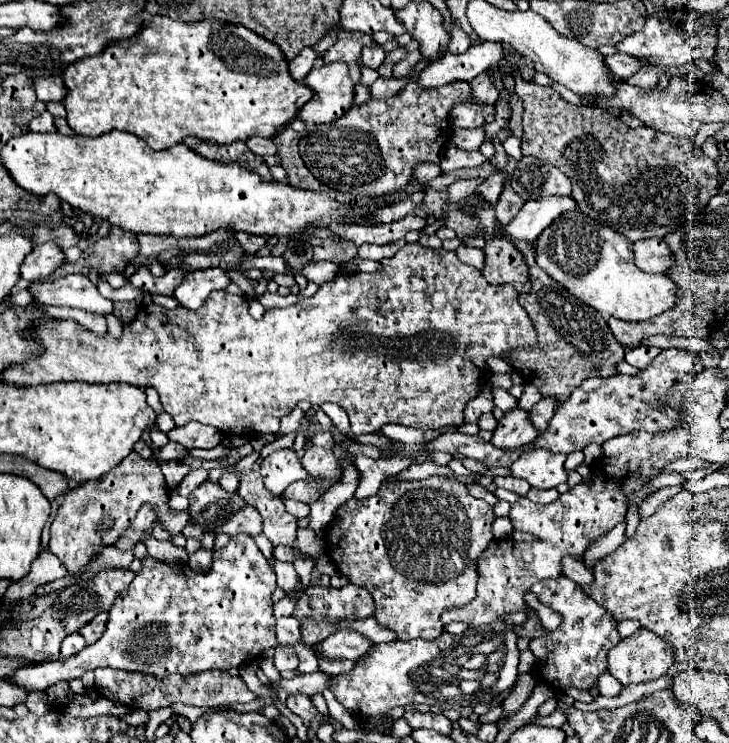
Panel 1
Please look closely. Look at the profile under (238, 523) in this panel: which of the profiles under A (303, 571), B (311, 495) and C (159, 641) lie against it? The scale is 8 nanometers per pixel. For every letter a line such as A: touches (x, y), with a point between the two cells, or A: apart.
A: apart
B: apart
C: touches (242, 532)

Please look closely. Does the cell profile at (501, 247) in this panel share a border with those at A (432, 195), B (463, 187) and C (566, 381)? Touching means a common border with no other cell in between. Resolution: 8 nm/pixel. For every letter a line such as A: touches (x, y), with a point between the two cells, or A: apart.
A: apart
B: apart
C: touches (525, 264)

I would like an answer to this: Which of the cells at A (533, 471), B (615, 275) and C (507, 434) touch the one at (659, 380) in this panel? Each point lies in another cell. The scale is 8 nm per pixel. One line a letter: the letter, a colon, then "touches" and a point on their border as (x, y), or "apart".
A: touches (546, 449)
B: apart
C: touches (531, 443)

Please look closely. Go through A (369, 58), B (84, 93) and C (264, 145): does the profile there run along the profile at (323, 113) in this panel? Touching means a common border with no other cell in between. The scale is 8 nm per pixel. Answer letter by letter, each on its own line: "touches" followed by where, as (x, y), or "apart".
A: apart
B: touches (308, 100)
C: apart

